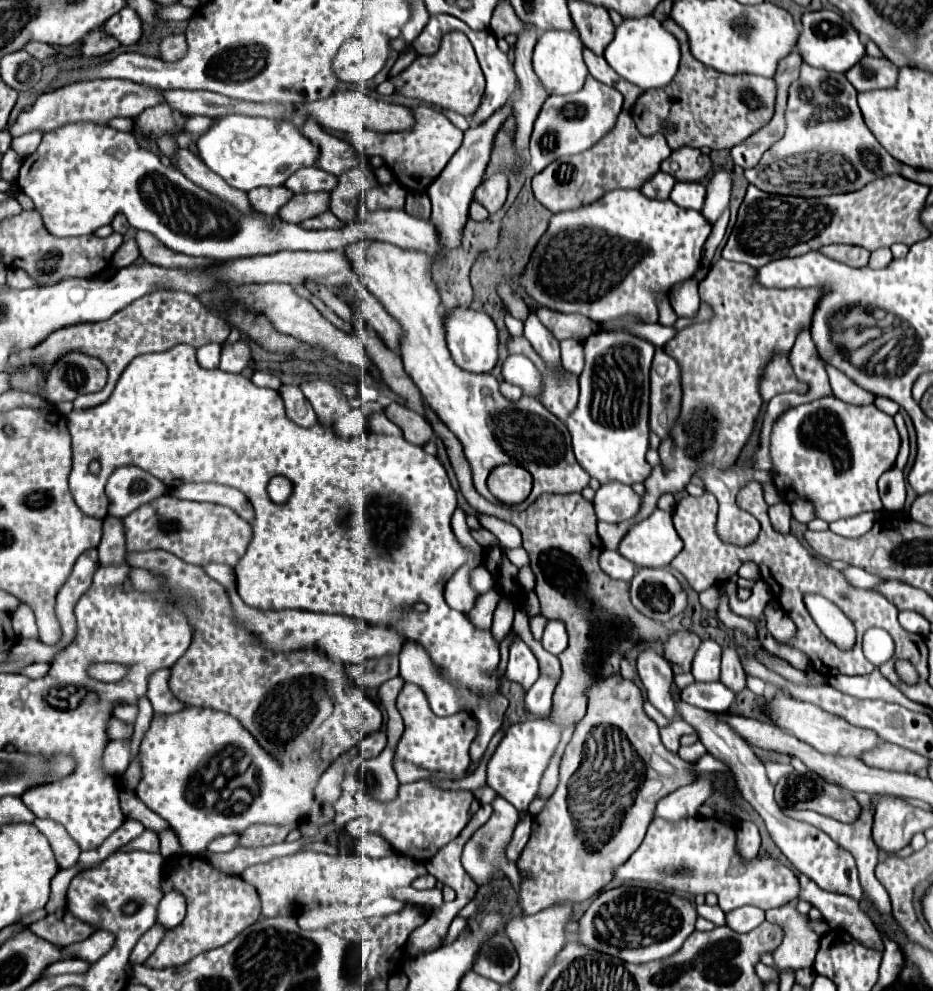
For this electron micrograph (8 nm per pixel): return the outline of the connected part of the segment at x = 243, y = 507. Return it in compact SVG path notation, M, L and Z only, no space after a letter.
M182 484L178 488L172 488L170 494L180 500L196 500L196 502L212 502L232 508L238 516L242 516L246 522L254 520L254 510L248 502L248 498L230 486L218 486L218 484Z

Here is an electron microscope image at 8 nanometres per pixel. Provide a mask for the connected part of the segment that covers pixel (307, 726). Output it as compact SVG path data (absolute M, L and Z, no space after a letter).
M164 550L128 552L126 562L130 566L154 570L166 576L172 590L192 600L192 604L188 606L188 616L192 626L196 628L194 642L186 650L186 654L170 668L172 676L168 682L172 694L186 706L212 708L232 714L272 758L280 762L314 758L320 762L322 770L326 770L350 748L360 744L364 736L380 730L382 714L378 706L370 698L364 698L362 690L346 678L346 666L330 662L330 658L318 654L318 650L296 650L290 654L270 654L268 650L262 650L262 646L254 638L250 638L250 634L246 634L246 630L236 626L234 614L230 610L230 600L226 598L226 590L222 588L222 584L208 578L200 566L186 564Z

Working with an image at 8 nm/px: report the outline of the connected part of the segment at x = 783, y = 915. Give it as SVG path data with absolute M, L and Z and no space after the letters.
M786 904L782 908L770 910L766 920L778 922L784 926L786 936L780 948L772 954L776 962L778 974L782 970L798 970L798 968L812 968L820 936L808 928L808 918L796 910L796 904Z

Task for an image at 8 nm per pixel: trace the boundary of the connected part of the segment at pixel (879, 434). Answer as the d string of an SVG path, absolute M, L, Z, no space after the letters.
M830 396L790 408L774 422L770 434L770 458L772 458L770 474L778 494L786 504L792 504L796 500L808 500L814 506L816 518L834 522L840 518L858 516L862 512L882 510L876 482L886 470L894 466L898 448L900 448L900 436L892 416L880 412L874 404L850 406Z

